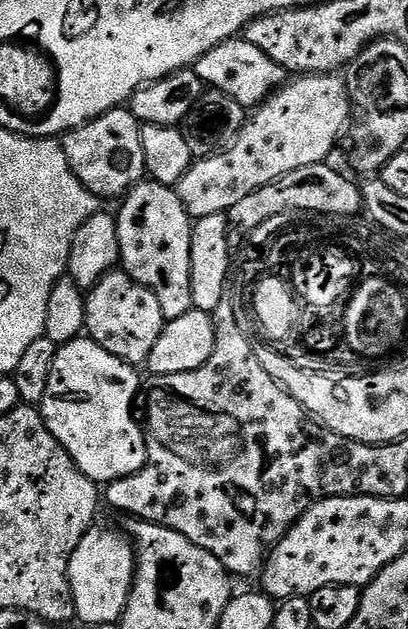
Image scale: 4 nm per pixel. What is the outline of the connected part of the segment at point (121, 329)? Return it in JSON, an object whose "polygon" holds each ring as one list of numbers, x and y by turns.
{"polygon":[[112,271,92,289,85,299,85,333,90,341,99,343,111,355,129,365,141,367,155,347,155,339,163,331,166,319,159,307,159,299,147,287,131,279,123,271]]}

